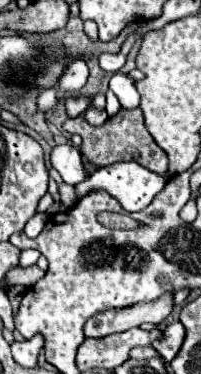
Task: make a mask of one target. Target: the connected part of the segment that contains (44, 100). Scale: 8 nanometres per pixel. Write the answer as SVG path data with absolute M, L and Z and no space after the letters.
M45 89L39 97L37 97L37 107L41 113L51 113L57 111L59 99L57 99L57 91L55 89Z

